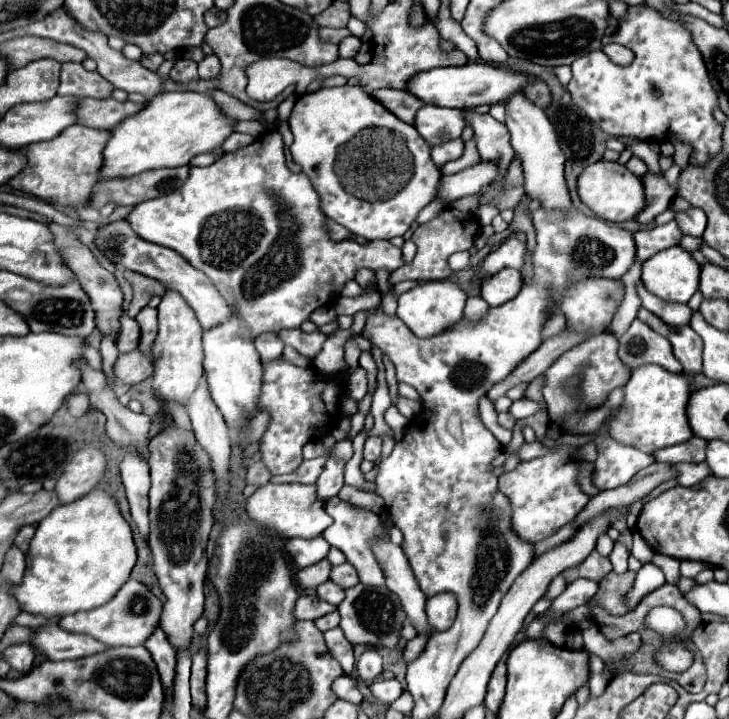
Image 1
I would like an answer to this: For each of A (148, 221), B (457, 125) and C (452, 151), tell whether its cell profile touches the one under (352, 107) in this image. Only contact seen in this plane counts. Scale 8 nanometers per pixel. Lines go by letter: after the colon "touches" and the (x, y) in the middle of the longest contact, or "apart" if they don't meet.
A: touches (316, 192)
B: touches (422, 135)
C: touches (433, 160)

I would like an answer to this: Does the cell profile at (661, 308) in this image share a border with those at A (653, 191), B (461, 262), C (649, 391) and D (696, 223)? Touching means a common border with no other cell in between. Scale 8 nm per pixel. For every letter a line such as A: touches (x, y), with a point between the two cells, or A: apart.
A: apart
B: apart
C: apart
D: apart

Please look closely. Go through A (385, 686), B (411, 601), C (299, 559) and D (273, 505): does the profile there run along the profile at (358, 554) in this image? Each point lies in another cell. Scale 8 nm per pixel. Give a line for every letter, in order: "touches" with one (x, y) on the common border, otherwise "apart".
A: apart
B: touches (376, 559)
C: touches (326, 540)
D: touches (329, 515)

